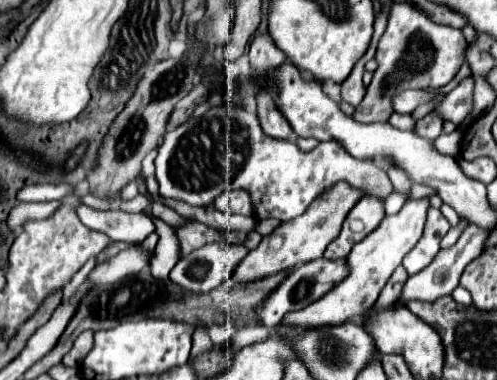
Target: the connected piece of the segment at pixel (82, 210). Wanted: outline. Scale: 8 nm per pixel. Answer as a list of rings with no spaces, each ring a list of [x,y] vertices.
[[[86,204],[76,206],[76,214],[80,222],[92,230],[104,232],[114,242],[126,242],[126,244],[142,244],[156,228],[148,214],[130,214],[120,208],[112,210],[96,210]]]

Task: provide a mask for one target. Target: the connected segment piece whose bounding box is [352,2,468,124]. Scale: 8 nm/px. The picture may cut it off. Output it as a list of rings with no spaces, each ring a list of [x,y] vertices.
[[[392,2],[388,28],[382,34],[382,38],[378,42],[378,50],[376,50],[378,70],[374,72],[366,98],[356,106],[352,118],[362,124],[386,122],[392,114],[390,100],[396,92],[414,90],[414,88],[420,90],[426,86],[440,88],[440,86],[448,84],[464,62],[466,44],[468,42],[466,42],[462,30],[434,24],[422,12],[418,12],[414,6]]]

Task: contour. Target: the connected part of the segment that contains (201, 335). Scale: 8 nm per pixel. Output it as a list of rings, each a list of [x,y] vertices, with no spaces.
[[[196,328],[196,332],[194,332],[194,346],[192,346],[190,354],[196,356],[196,354],[200,354],[202,350],[206,350],[210,346],[212,346],[212,340],[210,340],[206,328]]]

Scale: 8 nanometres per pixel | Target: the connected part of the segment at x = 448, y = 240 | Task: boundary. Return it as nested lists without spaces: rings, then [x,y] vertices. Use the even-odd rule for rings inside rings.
[[[460,220],[460,224],[456,226],[456,228],[452,228],[444,238],[442,238],[442,248],[450,248],[450,246],[454,246],[456,244],[456,240],[458,240],[458,236],[462,234],[462,230],[468,226],[468,222],[466,220]]]

